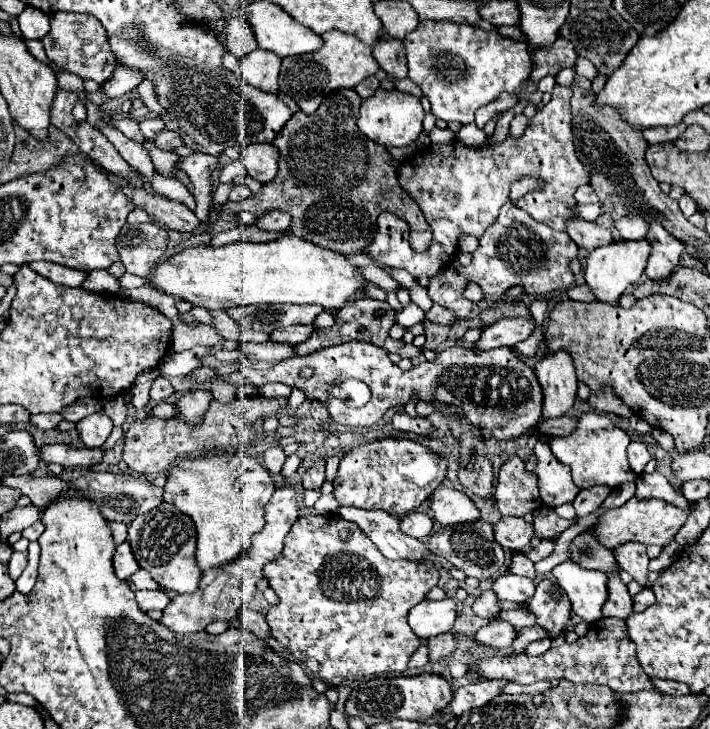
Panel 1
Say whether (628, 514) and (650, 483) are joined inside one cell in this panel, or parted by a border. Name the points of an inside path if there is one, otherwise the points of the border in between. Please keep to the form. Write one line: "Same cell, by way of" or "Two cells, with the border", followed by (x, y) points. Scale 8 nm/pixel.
Two cells, with the border (636, 496), (641, 499), (659, 498), (676, 505), (682, 510), (688, 510)

